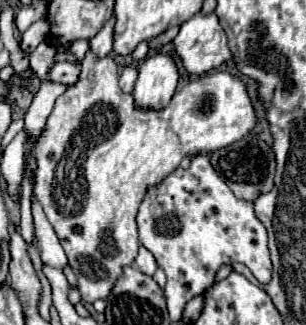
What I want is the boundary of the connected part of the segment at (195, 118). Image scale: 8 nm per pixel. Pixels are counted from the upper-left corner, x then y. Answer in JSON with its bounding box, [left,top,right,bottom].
[35,51,257,303]

